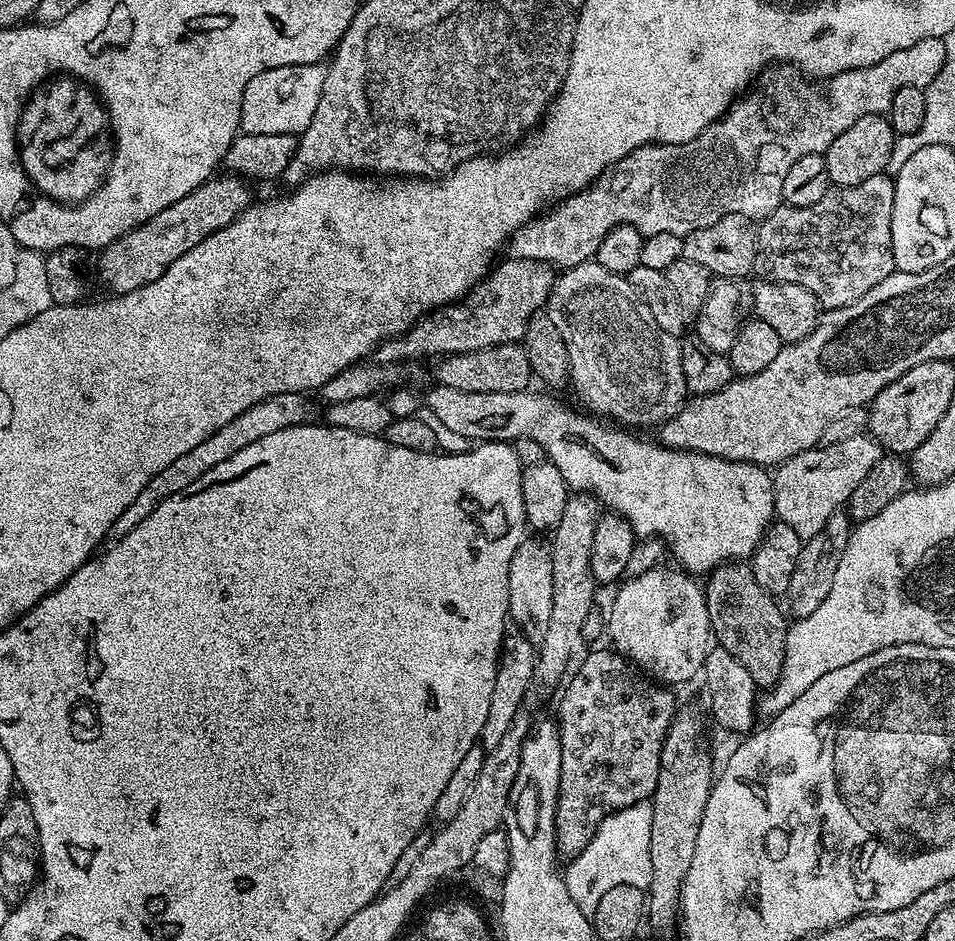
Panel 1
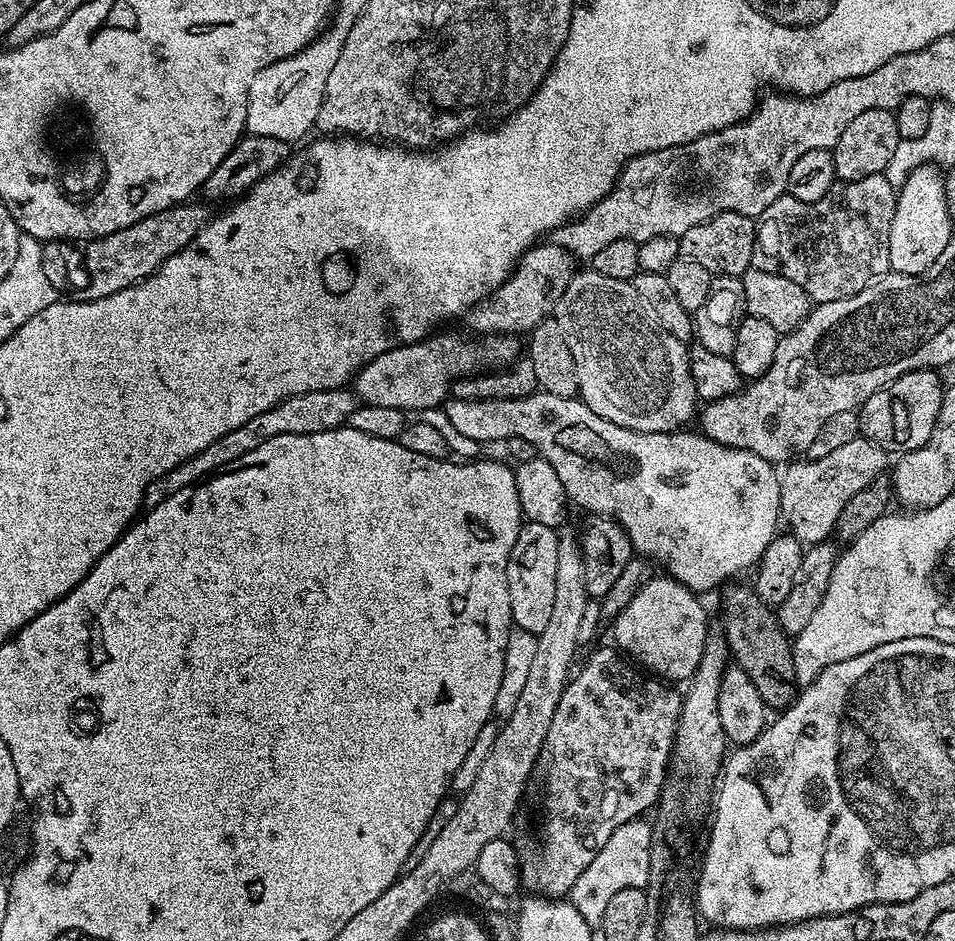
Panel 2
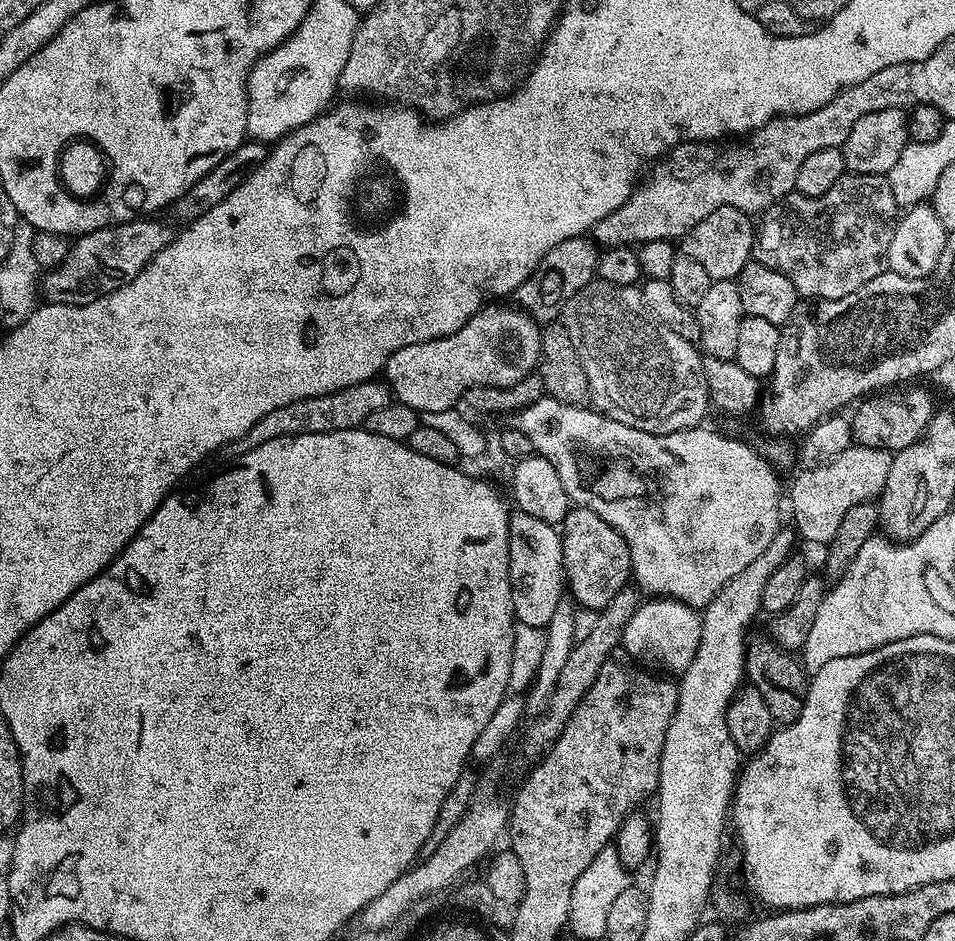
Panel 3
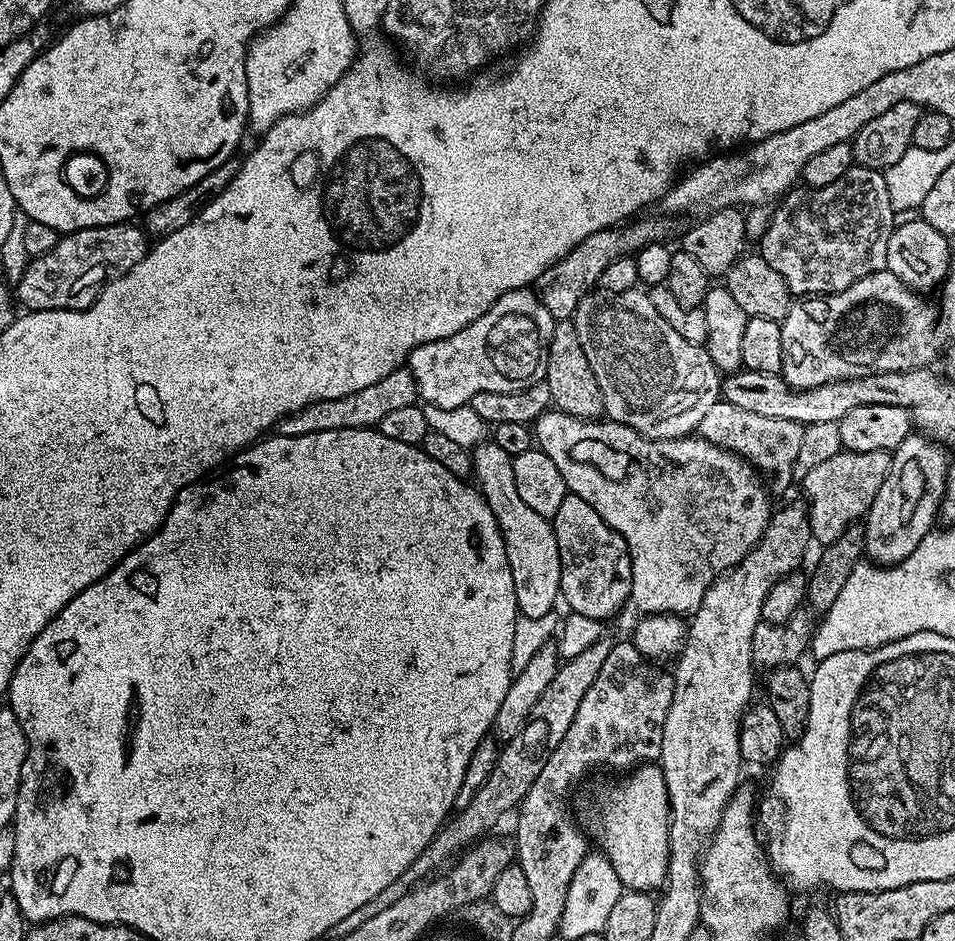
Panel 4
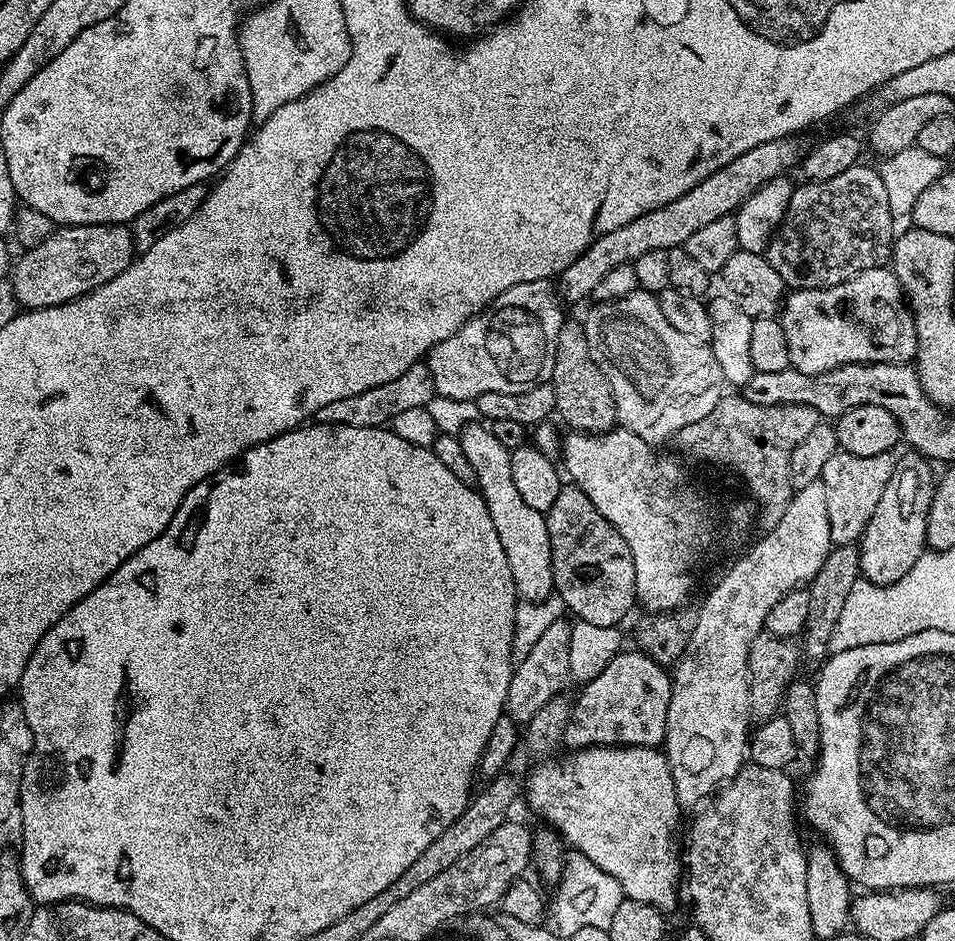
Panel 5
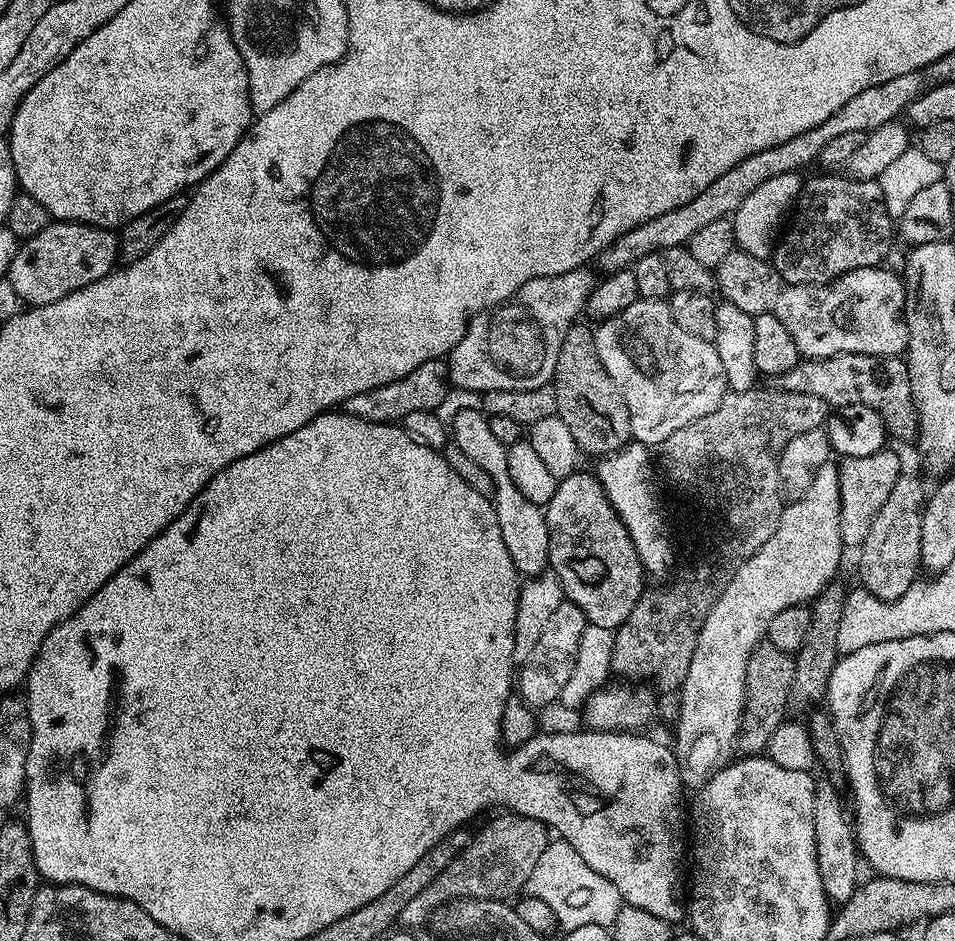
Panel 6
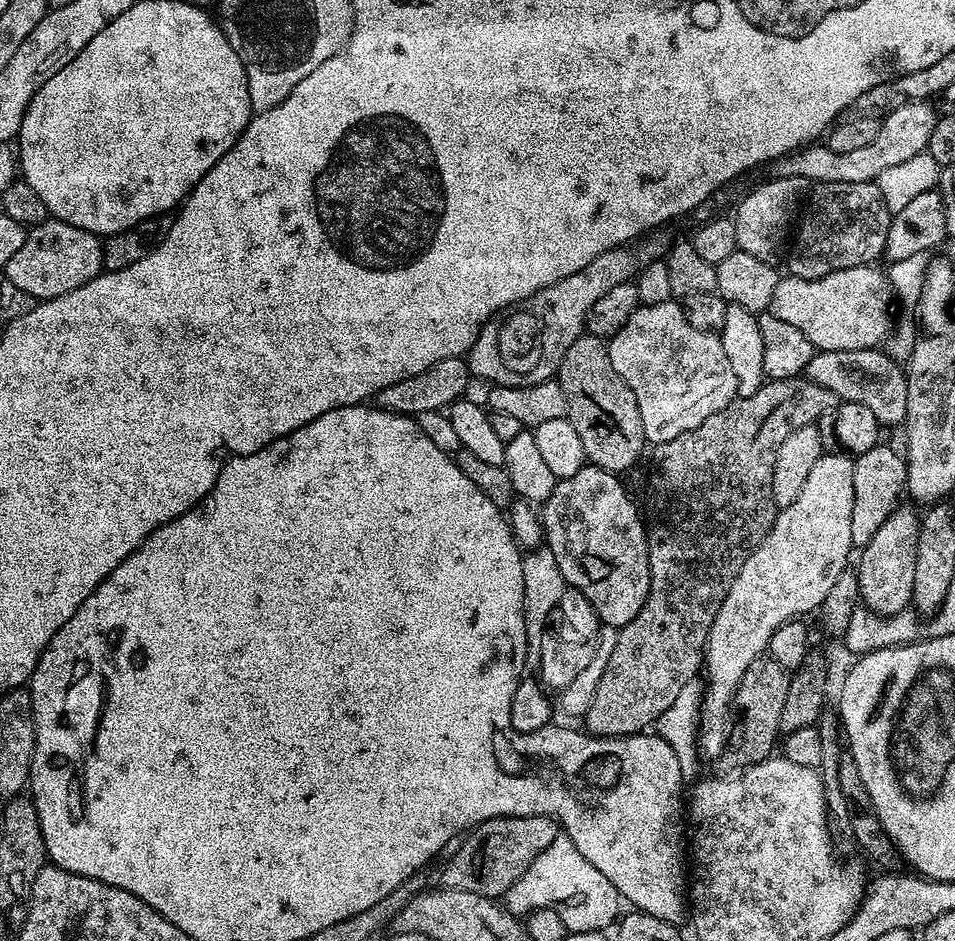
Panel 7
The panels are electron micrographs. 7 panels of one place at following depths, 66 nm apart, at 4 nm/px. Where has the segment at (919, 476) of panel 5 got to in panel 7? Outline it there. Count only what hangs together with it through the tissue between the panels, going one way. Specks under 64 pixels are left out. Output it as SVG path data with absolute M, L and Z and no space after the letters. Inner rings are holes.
M897 506L888 515L886 522L878 526L874 538L866 547L859 549L860 565L854 569L854 575L860 591L859 599L863 607L869 608L874 614L896 616L911 605L914 590L914 558L918 550L918 530L920 516L917 509Z

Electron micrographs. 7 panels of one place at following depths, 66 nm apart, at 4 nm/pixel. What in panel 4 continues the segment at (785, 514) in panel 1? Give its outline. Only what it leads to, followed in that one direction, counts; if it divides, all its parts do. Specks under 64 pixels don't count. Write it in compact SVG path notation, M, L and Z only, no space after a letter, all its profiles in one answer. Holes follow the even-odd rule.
M841 450L829 458L827 462L821 462L814 466L802 478L804 492L808 495L806 499L806 511L808 513L808 525L812 531L811 539L817 540L817 545L823 546L834 542L834 538L842 538L842 534L851 524L857 523L861 518L867 517L868 507L874 502L874 494L882 486L886 474L890 470L891 455L886 452L846 452Z

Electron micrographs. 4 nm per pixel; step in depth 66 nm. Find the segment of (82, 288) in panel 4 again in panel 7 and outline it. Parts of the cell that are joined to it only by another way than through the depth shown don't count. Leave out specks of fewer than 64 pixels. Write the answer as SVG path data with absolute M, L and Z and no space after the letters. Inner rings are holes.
M49 218L27 229L22 247L16 251L14 258L10 258L10 262L6 262L2 276L39 302L70 294L70 290L78 290L78 286L86 286L86 282L99 276L103 268L104 245L101 237L95 232Z

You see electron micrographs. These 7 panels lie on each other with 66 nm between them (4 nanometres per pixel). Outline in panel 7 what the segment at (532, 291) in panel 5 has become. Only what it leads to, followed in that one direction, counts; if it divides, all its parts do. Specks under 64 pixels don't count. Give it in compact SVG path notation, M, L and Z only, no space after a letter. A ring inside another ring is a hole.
M655 236L648 238L653 240L640 242L645 244L637 243L636 252L632 246L621 246L598 254L598 258L594 258L590 266L582 266L578 274L570 274L570 278L562 278L538 290L503 314L487 320L481 326L471 350L466 353L469 373L475 378L487 380L493 386L534 386L553 379L560 371L566 350L574 346L579 336L585 335L588 312L594 302L598 302L602 294L614 290L614 286L629 283L642 265L651 264L667 253L670 240Z

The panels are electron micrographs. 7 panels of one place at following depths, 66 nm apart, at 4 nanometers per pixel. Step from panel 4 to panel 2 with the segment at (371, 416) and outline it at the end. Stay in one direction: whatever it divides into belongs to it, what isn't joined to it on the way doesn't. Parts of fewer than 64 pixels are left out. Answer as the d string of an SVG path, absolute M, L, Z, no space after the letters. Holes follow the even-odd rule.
M347 387L294 394L294 398L286 398L270 406L270 410L262 410L262 414L257 414L254 418L250 418L250 422L238 426L238 430L230 430L230 434L222 434L222 438L210 442L206 450L186 458L181 464L174 466L174 470L150 482L150 486L144 491L143 507L149 509L158 506L158 502L162 502L170 494L196 483L197 480L203 480L205 476L217 472L222 466L242 458L242 454L250 454L254 446L262 446L262 442L270 438L278 438L278 434L322 434L326 430L345 427L350 414L354 414L357 406L355 391Z

